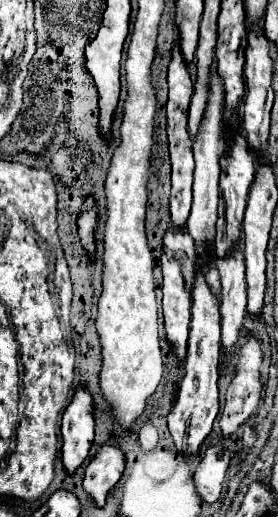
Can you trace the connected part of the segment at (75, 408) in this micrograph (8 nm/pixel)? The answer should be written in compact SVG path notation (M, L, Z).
M79 388L73 402L67 406L61 424L61 462L67 476L73 476L89 456L89 448L93 444L93 426L93 400L85 388Z

